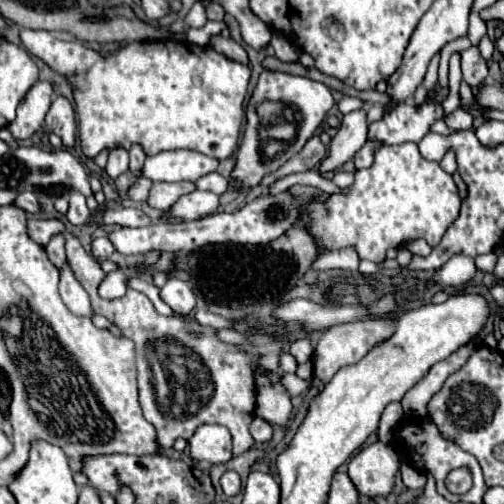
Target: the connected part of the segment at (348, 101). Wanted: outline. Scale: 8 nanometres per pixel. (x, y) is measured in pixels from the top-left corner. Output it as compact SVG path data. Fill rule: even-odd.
M343 98L343 100L337 104L337 108L341 110L343 115L353 112L353 110L363 108L363 106L365 106L365 104L363 104L361 98Z

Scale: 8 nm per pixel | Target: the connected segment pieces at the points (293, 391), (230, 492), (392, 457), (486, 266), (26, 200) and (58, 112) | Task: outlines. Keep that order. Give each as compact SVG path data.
M283 374L281 382L283 382L283 386L287 388L287 392L291 396L299 396L299 394L307 392L309 390L309 384L311 384L311 380L303 380L297 374Z
M223 476L221 486L227 496L235 496L241 490L241 480L239 480L239 476Z
M375 442L355 454L349 462L349 478L363 496L385 498L395 488L395 476L399 472L399 458L389 444Z
M490 252L486 255L479 255L475 259L475 264L477 269L481 270L482 272L492 272L498 256L495 252Z
M21 192L15 200L15 206L23 208L29 214L41 214L43 212L43 208L41 208L41 204L33 192Z
M57 96L45 116L45 126L49 132L57 134L63 140L63 146L75 146L75 114L67 98Z

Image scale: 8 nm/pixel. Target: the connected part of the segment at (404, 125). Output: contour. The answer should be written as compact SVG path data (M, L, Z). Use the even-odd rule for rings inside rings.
M427 98L421 106L415 106L415 104L399 104L395 110L391 110L379 122L369 124L367 142L355 154L355 168L357 170L371 168L373 166L373 160L375 160L375 150L379 150L379 146L385 146L385 144L403 144L403 142L421 142L421 138L431 132L433 122L437 122L441 118L443 118L443 106L435 98Z

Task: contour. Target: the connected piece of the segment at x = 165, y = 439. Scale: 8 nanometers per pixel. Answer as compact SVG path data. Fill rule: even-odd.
M29 218L27 232L29 238L41 246L47 246L49 240L59 232L65 236L69 268L73 270L77 282L87 290L93 312L103 314L121 330L125 338L135 342L139 404L143 408L143 416L155 426L157 440L163 450L173 448L177 438L191 438L201 424L227 426L233 436L233 456L249 450L255 444L247 430L253 418L253 376L249 356L239 346L221 342L213 328L203 328L197 322L185 320L183 316L161 316L145 294L131 288L123 298L99 298L99 278L103 278L105 272L99 260L83 250L79 240L65 228L61 220ZM189 328L201 332L201 336L189 336ZM191 370L195 370L195 386L191 384Z

